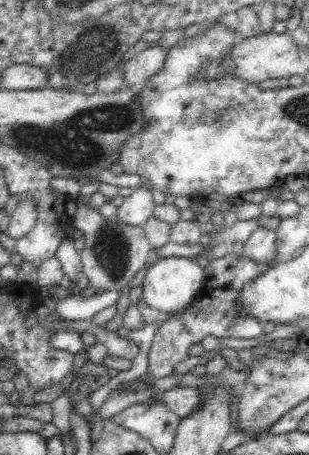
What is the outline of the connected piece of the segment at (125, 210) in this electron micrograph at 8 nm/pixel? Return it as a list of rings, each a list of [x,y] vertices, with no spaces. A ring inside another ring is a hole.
[[[133,188],[132,193],[117,207],[115,216],[122,224],[142,227],[152,217],[155,205],[150,190]]]

